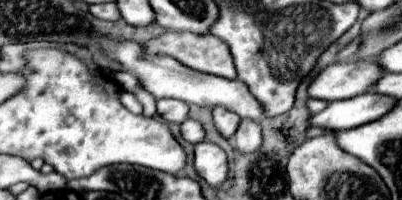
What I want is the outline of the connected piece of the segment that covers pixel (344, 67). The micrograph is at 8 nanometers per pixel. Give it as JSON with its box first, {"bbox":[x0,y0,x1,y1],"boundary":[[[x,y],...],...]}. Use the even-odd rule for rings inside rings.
{"bbox":[310,62,384,102],"boundary":[[[338,62],[322,70],[310,84],[310,96],[326,102],[354,98],[348,94],[366,94],[374,90],[374,84],[384,74],[378,62]]]}

